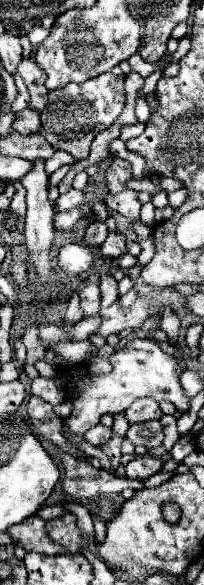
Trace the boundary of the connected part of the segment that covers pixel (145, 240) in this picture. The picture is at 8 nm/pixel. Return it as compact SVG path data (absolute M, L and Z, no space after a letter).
M134 219L134 221L130 221L130 223L132 223L134 233L138 235L138 243L140 243L140 247L142 247L142 253L140 253L140 257L138 257L138 263L140 263L140 265L146 265L146 263L152 259L152 255L154 255L152 229L146 227L140 219Z

